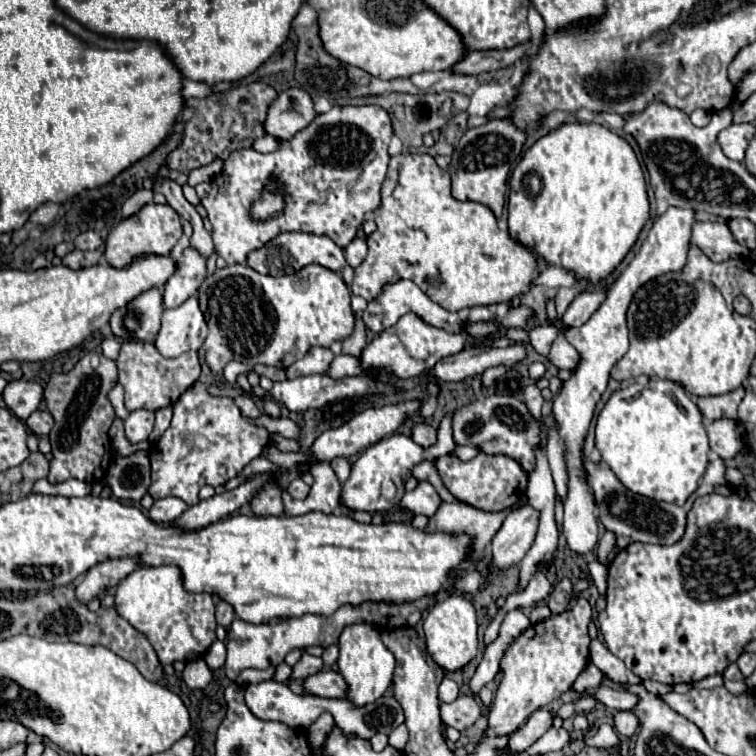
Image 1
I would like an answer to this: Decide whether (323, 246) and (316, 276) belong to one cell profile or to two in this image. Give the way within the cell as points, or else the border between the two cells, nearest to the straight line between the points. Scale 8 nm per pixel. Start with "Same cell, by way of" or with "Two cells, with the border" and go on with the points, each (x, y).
Two cells, with the border (247, 264), (251, 269), (255, 269), (259, 273), (272, 276), (297, 273), (303, 267), (312, 264), (326, 267), (340, 274)

